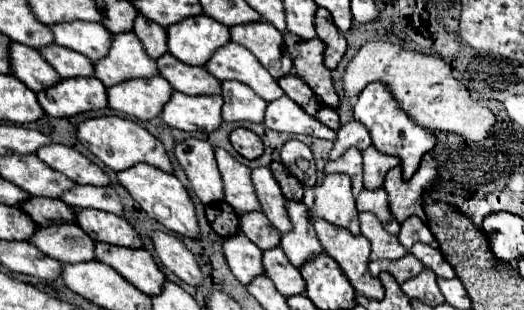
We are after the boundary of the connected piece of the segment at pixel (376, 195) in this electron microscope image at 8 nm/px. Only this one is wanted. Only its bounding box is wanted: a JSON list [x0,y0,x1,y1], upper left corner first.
[356,190,392,224]

